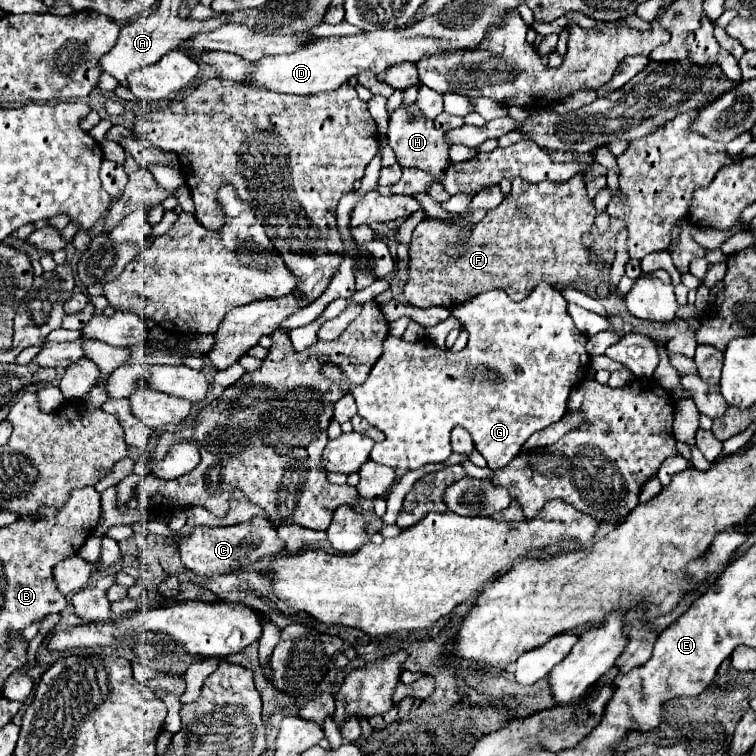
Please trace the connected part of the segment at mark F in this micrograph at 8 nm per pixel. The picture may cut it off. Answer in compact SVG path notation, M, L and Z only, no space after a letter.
M576 174L566 182L538 182L532 184L528 180L516 178L512 182L512 190L504 196L502 204L494 210L488 210L484 220L472 226L468 238L462 238L460 230L450 222L438 218L426 218L420 226L424 226L424 276L420 276L420 290L426 288L426 306L448 306L454 308L472 296L502 288L510 294L512 300L524 300L528 292L532 292L540 282L546 284L576 284L580 280L590 282L600 276L604 264L598 254L582 244L582 236L592 230L594 224L594 202L586 194L586 176Z

